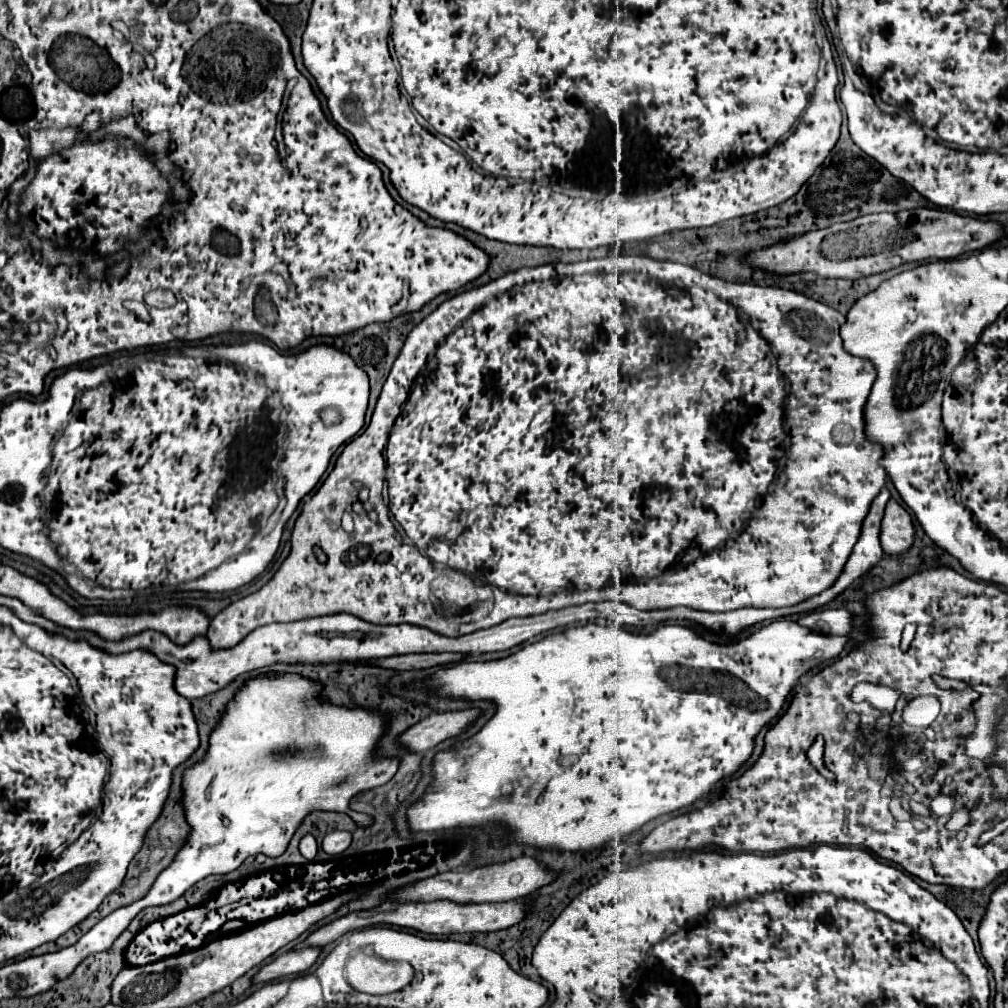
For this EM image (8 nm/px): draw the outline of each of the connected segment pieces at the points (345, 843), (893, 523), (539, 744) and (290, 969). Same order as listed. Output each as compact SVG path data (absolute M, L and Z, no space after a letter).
M334 831L324 837L322 841L322 848L330 855L339 854L350 846L351 840L352 835L350 832Z
M889 501L885 509L885 517L881 523L881 547L887 555L901 555L911 549L915 539L915 529L911 523L911 515L897 503Z
M787 619L773 621L771 625L763 627L761 631L757 631L757 633L753 633L753 635L749 635L749 637L737 641L737 643L729 643L729 645L709 643L709 641L697 637L691 629L685 629L685 627L679 627L679 625L659 627L659 629L649 631L649 633L633 633L633 631L629 631L627 627L621 627L621 625L617 625L617 623L607 623L607 625L583 625L583 627L571 627L571 629L563 631L563 633L549 635L549 637L537 641L537 643L525 645L521 651L517 651L517 653L513 653L513 655L509 655L509 657L505 657L505 659L499 659L499 661L487 661L487 663L467 663L467 661L463 661L463 663L451 665L451 667L447 667L447 669L441 669L441 671L437 671L437 673L431 677L431 681L429 681L429 685L431 685L437 693L449 695L449 697L459 697L459 699L471 699L471 701L475 701L475 699L491 699L491 701L497 703L497 713L495 713L493 719L481 729L479 738L471 738L471 740L476 742L480 747L477 754L465 759L463 762L457 761L457 754L454 752L452 753L449 749L442 749L435 755L432 762L434 772L433 788L427 790L424 797L417 802L417 805L413 805L413 807L407 811L407 815L409 815L409 825L411 825L413 831L433 831L433 829L451 829L451 827L483 825L483 823L489 823L489 821L501 821L501 823L505 823L505 825L511 829L511 841L527 843L527 845L537 845L537 847L551 847L551 849L559 849L559 851L589 851L589 849L595 849L595 847L603 845L605 841L625 837L625 835L629 835L629 833L641 829L647 821L651 821L651 819L655 819L655 817L659 817L659 815L665 815L665 813L671 813L671 811L677 811L677 809L681 809L681 807L691 805L693 801L697 801L699 797L703 797L705 793L709 793L711 787L713 787L717 781L721 781L723 777L729 777L731 773L735 773L735 771L749 759L749 755L751 755L751 751L753 751L753 737L759 733L759 729L761 729L767 721L771 721L771 719L781 711L781 705L785 703L785 697L791 693L791 689L795 687L795 683L799 681L799 677L805 675L805 673L813 667L813 663L823 663L823 661L827 661L827 659L835 659L837 655L841 655L841 651L845 649L847 641L849 641L849 637L841 637L841 635L833 637L833 635L817 633L817 631L813 631L813 629L807 629L807 627L803 627L803 625L797 625L797 623L791 621L791 619L789 619L789 621L787 621Z
M305 947L305 949L293 949L283 955L279 955L275 961L267 963L255 977L253 983L265 983L265 981L275 981L285 975L293 973L303 973L307 971L319 957L321 947Z

